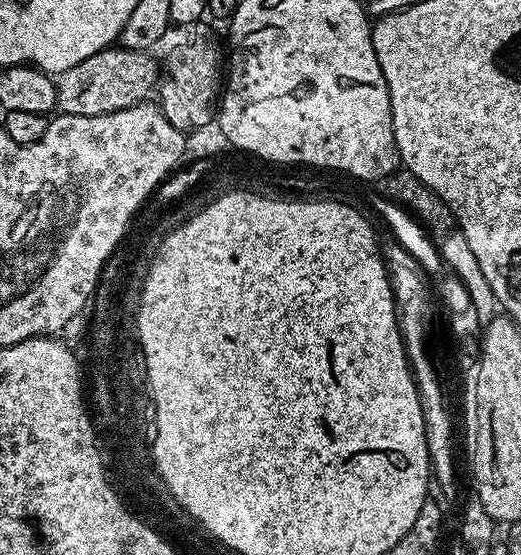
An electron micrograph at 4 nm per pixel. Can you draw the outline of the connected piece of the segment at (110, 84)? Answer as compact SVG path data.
M112 46L87 56L87 60L79 60L75 68L56 75L56 109L71 116L107 116L152 99L163 78L162 67L153 56L148 51Z

